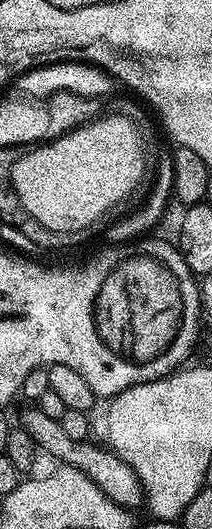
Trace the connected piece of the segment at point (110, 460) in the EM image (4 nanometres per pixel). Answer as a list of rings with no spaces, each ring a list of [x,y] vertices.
[[[36,406],[25,407],[29,408],[22,410],[19,426],[27,434],[31,434],[31,438],[44,455],[46,452],[47,455],[54,456],[57,459],[56,463],[58,465],[77,468],[83,474],[87,474],[109,498],[124,508],[135,510],[138,505],[142,505],[141,483],[135,474],[135,470],[123,457],[118,456],[108,447],[96,448],[93,442],[67,438],[67,434],[63,434],[63,426],[60,420],[47,418],[47,414],[43,414],[43,410]]]

